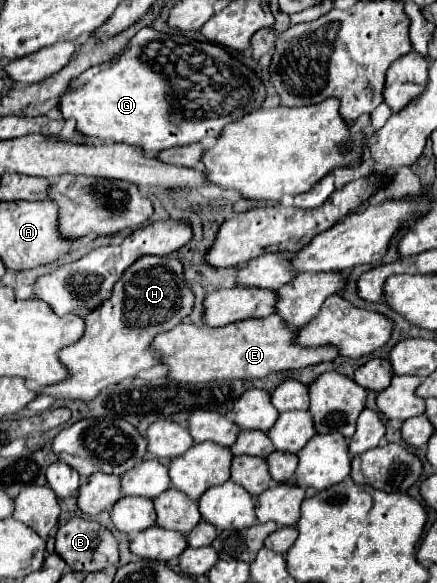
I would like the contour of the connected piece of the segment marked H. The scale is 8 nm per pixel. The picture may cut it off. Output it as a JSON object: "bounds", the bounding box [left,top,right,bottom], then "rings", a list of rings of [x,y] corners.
{"bounds":[39,254,195,400],"rings":[[[177,254],[141,256],[141,260],[135,260],[133,266],[123,272],[121,280],[117,280],[111,298],[85,316],[87,328],[83,338],[59,352],[61,362],[69,370],[69,378],[41,388],[39,394],[91,400],[109,384],[115,386],[135,378],[153,384],[169,380],[168,369],[159,363],[161,356],[151,348],[151,342],[157,334],[169,332],[185,316],[189,316],[193,310],[193,300],[195,296],[189,290],[183,264]]]}

